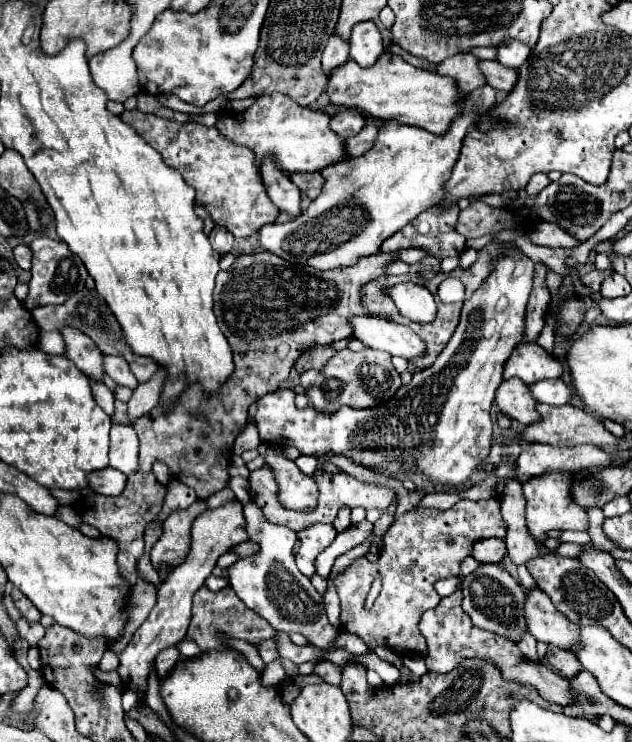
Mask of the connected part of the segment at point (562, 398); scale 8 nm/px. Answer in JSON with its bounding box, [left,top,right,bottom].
[528,379,574,405]

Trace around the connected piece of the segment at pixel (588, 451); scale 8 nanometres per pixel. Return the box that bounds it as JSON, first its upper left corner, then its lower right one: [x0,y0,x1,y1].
[514,444,610,479]

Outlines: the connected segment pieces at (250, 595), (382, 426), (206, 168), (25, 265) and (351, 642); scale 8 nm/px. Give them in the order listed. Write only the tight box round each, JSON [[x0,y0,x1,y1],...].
[[228,503,338,651],[256,249,534,487],[120,109,280,237],[14,245,32,271],[338,631,370,655]]

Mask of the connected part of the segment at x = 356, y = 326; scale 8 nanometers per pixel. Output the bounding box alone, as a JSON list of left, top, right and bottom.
[350,317,424,357]

